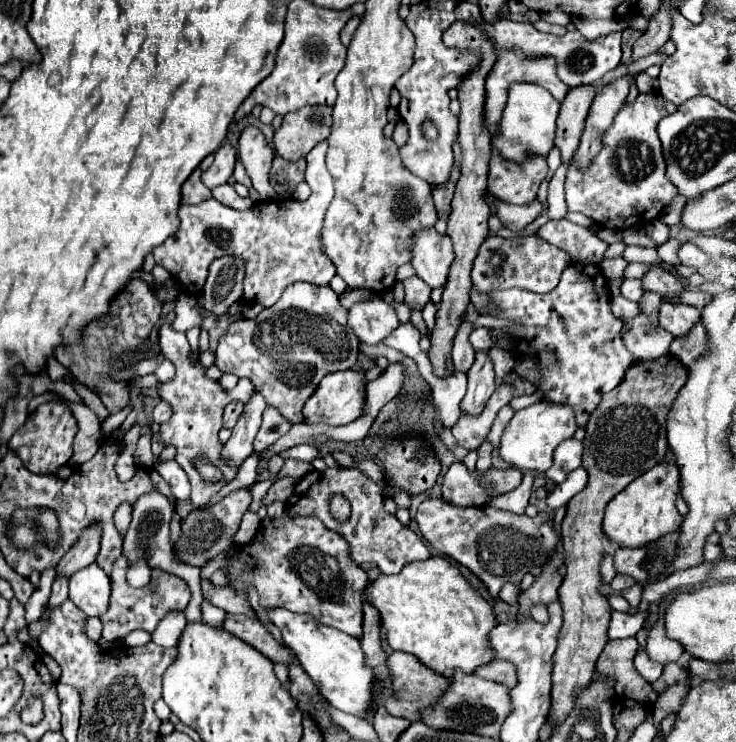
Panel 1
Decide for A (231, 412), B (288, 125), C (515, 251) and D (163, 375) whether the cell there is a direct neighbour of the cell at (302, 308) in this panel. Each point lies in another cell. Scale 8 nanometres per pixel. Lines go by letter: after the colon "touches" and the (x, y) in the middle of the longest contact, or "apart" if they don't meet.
A: apart
B: apart
C: apart
D: apart

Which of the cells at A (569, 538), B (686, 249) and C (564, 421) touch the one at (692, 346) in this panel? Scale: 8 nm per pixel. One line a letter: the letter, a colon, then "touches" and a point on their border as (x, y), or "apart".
A: touches (678, 359)
B: apart
C: apart

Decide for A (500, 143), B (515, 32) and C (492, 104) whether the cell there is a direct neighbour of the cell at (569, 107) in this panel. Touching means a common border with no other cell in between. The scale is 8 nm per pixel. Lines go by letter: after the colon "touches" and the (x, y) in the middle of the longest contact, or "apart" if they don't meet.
A: touches (555, 123)
B: touches (581, 84)
C: touches (565, 96)

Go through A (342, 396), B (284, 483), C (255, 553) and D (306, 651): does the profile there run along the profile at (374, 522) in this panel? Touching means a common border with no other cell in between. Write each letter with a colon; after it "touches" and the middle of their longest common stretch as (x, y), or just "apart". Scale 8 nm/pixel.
A: apart
B: touches (292, 491)
C: touches (328, 528)
D: apart

